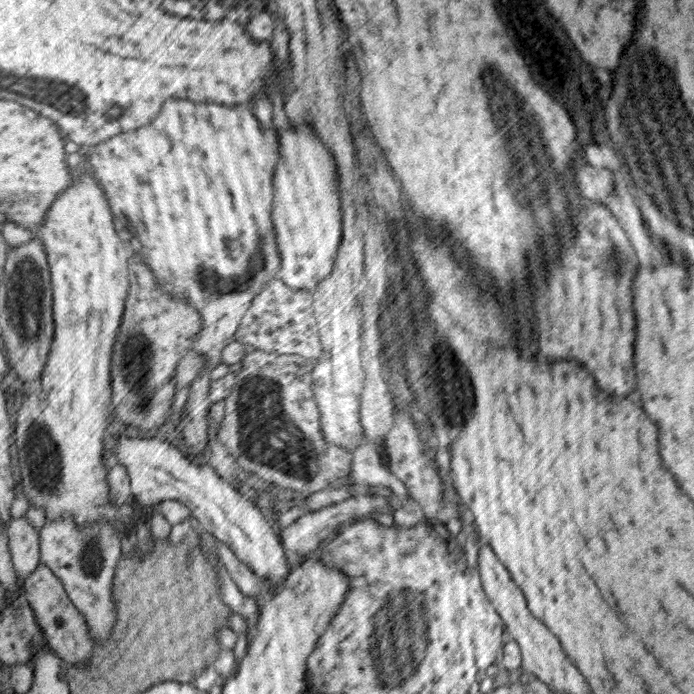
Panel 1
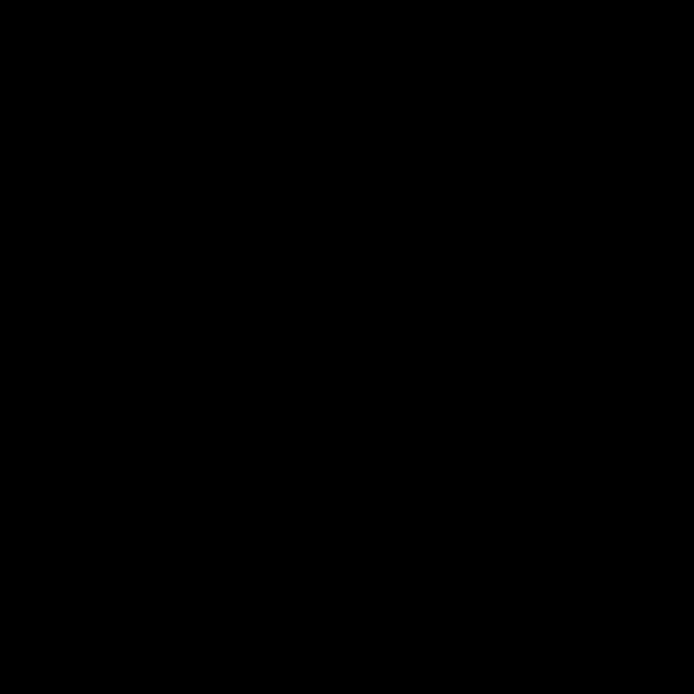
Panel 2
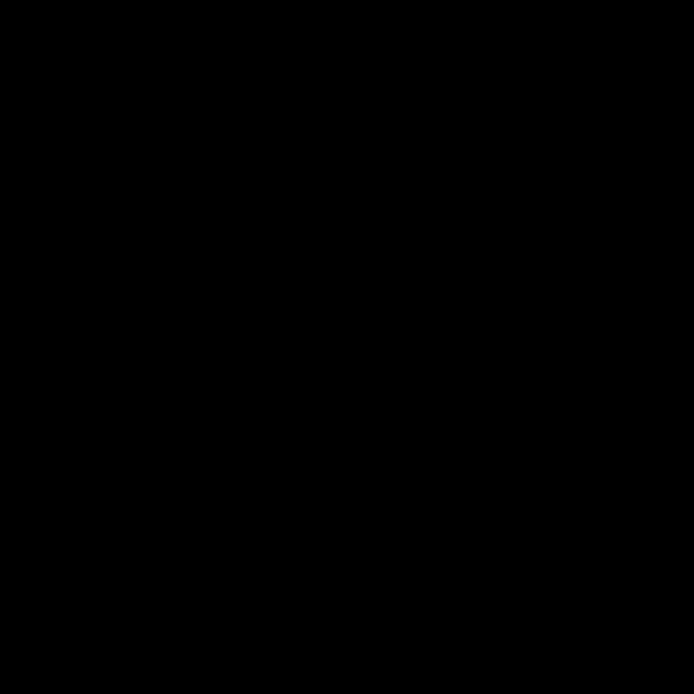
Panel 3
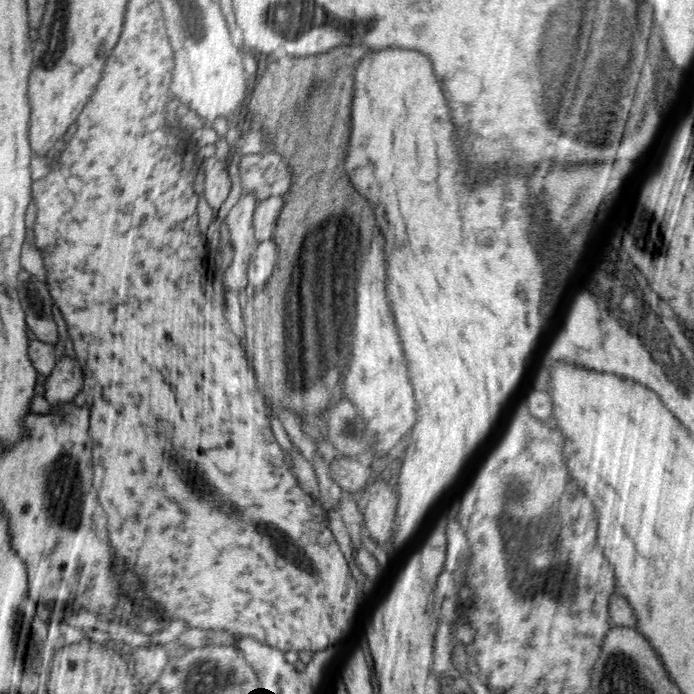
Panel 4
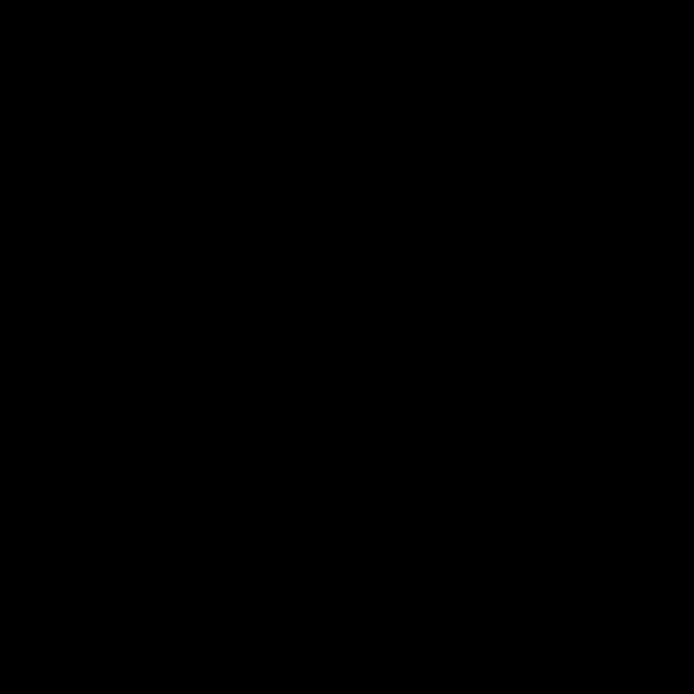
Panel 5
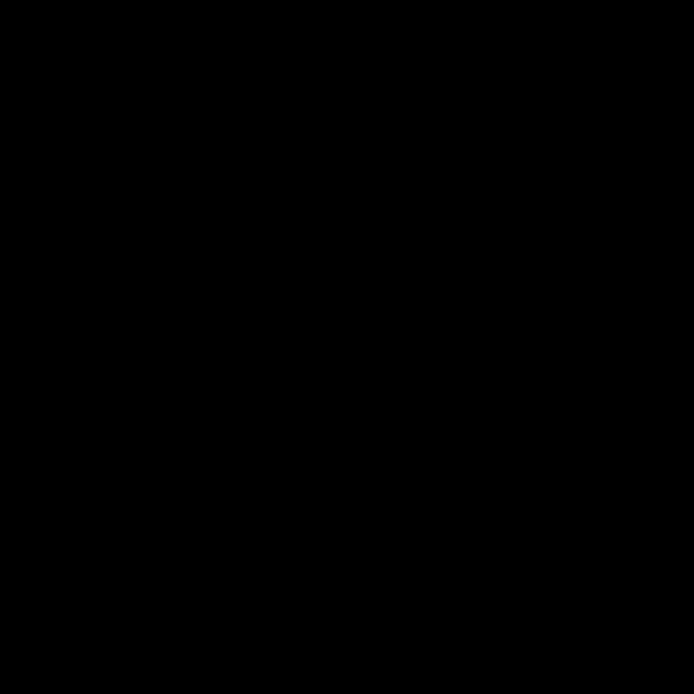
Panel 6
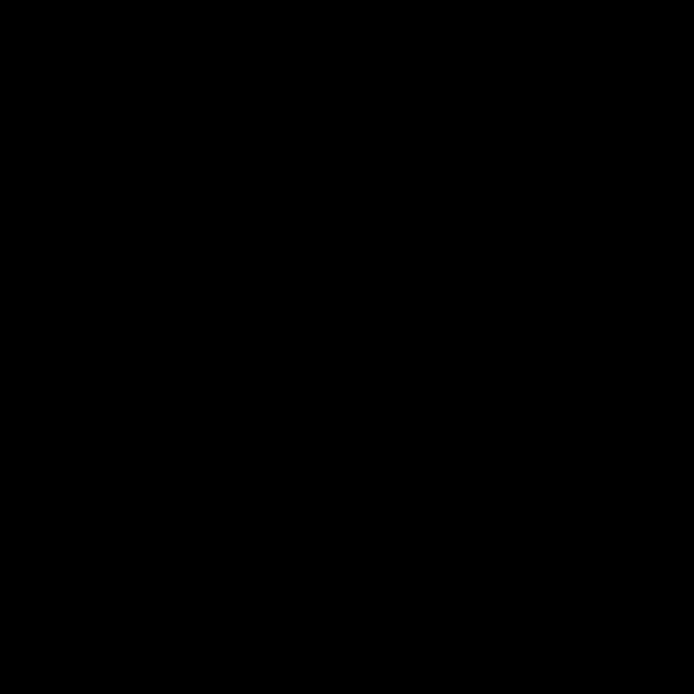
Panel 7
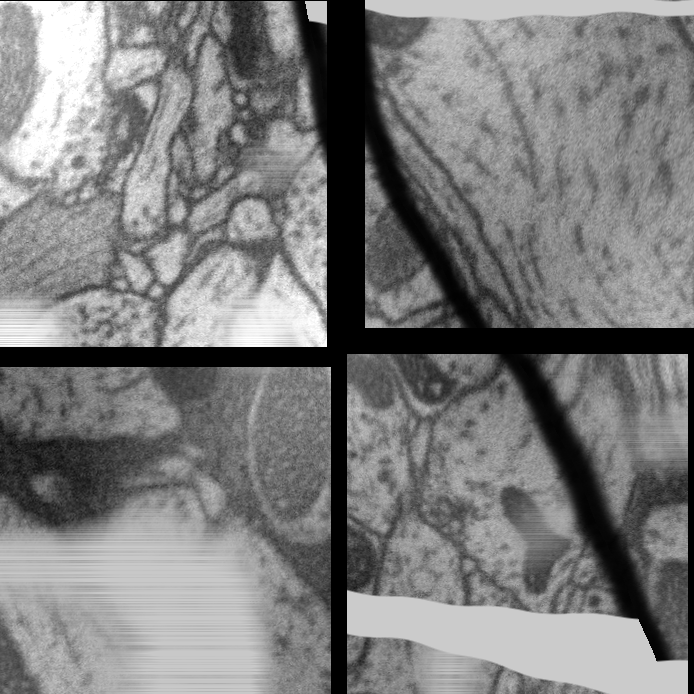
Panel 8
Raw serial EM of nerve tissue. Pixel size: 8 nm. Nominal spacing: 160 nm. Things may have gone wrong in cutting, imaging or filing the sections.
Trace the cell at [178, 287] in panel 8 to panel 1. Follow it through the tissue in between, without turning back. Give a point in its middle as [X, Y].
[272, 673]

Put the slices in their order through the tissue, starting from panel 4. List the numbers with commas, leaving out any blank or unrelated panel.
4, 1, 8

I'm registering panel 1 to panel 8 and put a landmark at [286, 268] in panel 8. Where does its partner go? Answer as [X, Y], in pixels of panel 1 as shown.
[325, 644]

